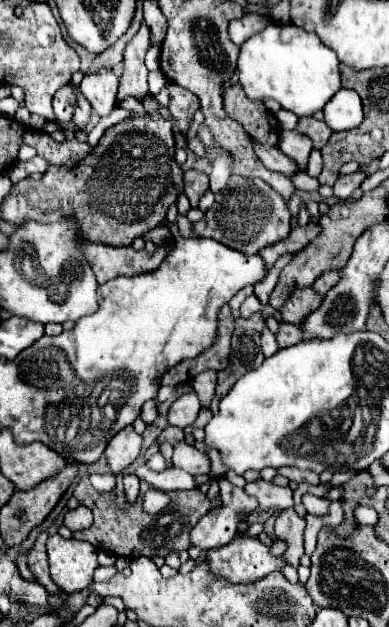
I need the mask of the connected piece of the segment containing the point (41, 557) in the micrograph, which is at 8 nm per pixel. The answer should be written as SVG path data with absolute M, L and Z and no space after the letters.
M39 533L39 537L35 539L33 547L27 553L27 565L29 569L35 573L37 581L47 589L47 593L57 593L57 585L51 581L49 575L49 565L47 565L47 551L45 551L45 541L47 541L47 533Z

